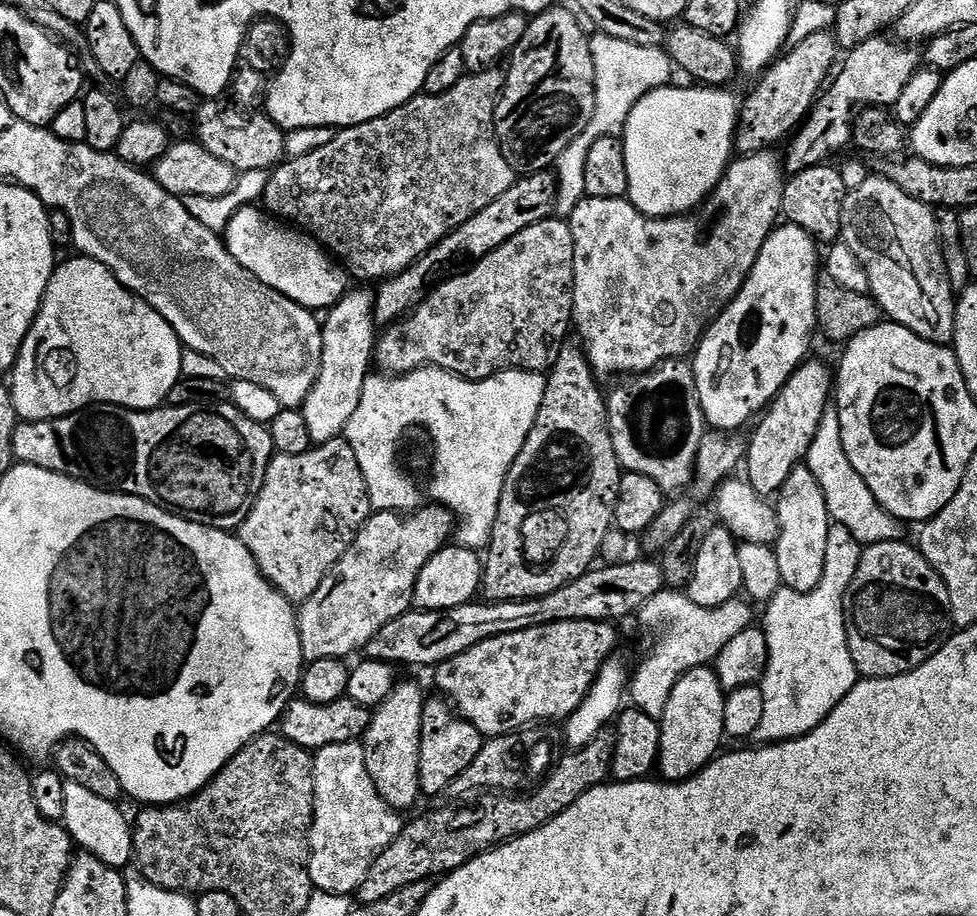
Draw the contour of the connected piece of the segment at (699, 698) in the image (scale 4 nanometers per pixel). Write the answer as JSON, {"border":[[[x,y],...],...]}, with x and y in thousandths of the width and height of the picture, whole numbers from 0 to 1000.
{"border":[[[728,728],[710,729],[700,735],[696,743],[688,749],[688,754],[683,757],[680,782],[676,787],[676,828],[673,843],[684,854],[705,852],[707,847],[728,834],[738,820],[737,811],[742,811],[741,801],[741,766],[743,757]]]}

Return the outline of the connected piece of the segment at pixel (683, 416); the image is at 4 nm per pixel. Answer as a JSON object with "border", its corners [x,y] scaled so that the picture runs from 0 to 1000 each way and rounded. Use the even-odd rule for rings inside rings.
{"border":[[[700,391],[695,393],[682,393],[671,402],[666,402],[663,406],[656,406],[640,415],[643,416],[641,416],[640,419],[633,420],[626,429],[623,427],[620,432],[620,440],[622,443],[622,464],[624,465],[624,474],[626,475],[626,481],[628,483],[628,496],[633,496],[635,510],[640,516],[652,515],[653,517],[667,522],[669,526],[677,532],[677,535],[681,539],[695,538],[692,537],[695,533],[700,533],[703,528],[705,532],[705,529],[709,527],[710,516],[712,514],[712,489],[716,486],[718,479],[723,471],[721,449],[716,442],[714,426],[712,425],[712,403],[703,392]]]}

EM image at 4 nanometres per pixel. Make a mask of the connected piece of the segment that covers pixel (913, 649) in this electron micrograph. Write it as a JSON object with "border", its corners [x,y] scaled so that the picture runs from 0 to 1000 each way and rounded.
{"border":[[[909,590],[887,595],[865,650],[865,690],[881,739],[902,742],[933,734],[975,693],[972,648],[941,597],[930,594]]]}

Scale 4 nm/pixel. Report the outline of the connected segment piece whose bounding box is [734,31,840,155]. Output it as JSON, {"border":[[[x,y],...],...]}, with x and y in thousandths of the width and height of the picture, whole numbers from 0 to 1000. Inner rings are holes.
{"border":[[[851,34],[831,37],[808,56],[787,71],[774,90],[774,96],[758,115],[751,158],[756,169],[787,165],[803,147],[803,151],[810,147],[830,122],[860,61],[859,48]]]}

